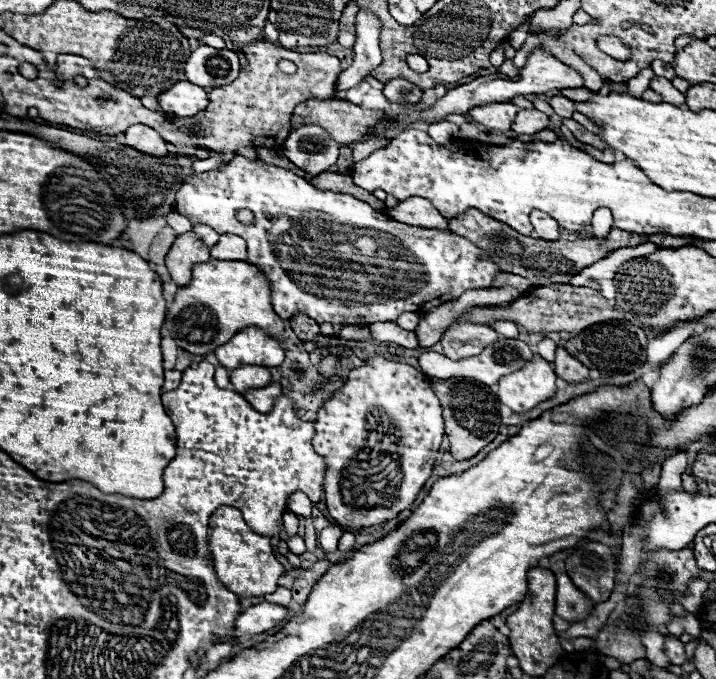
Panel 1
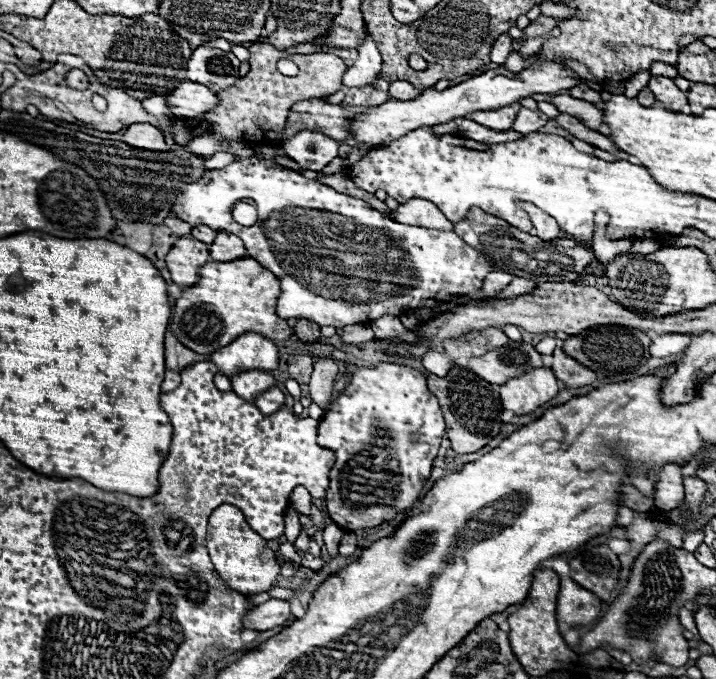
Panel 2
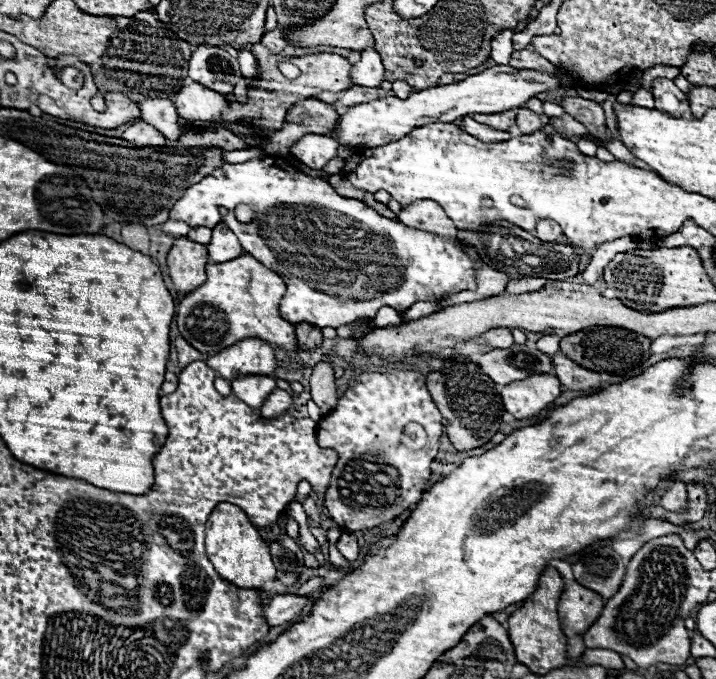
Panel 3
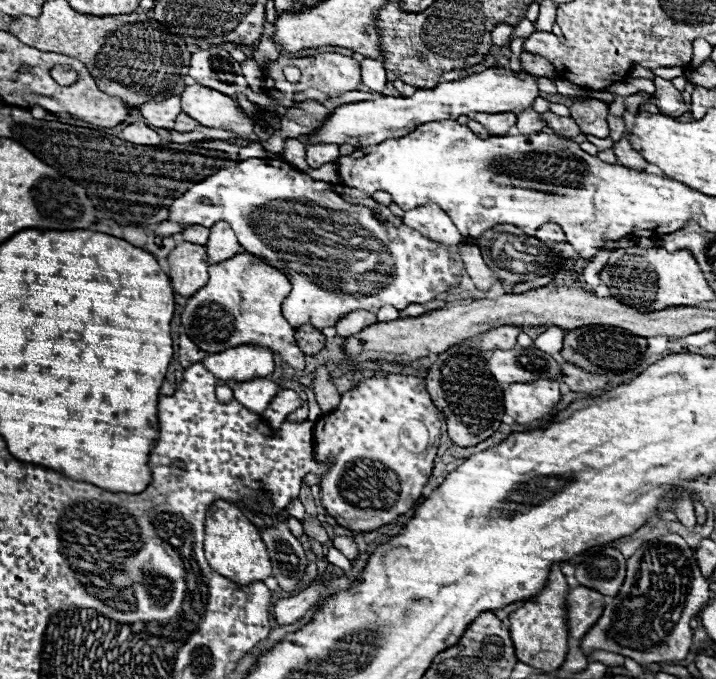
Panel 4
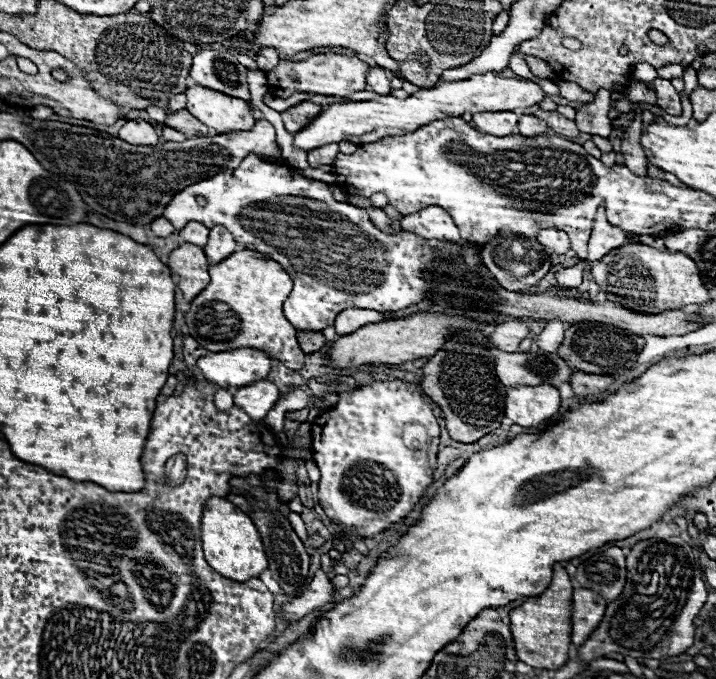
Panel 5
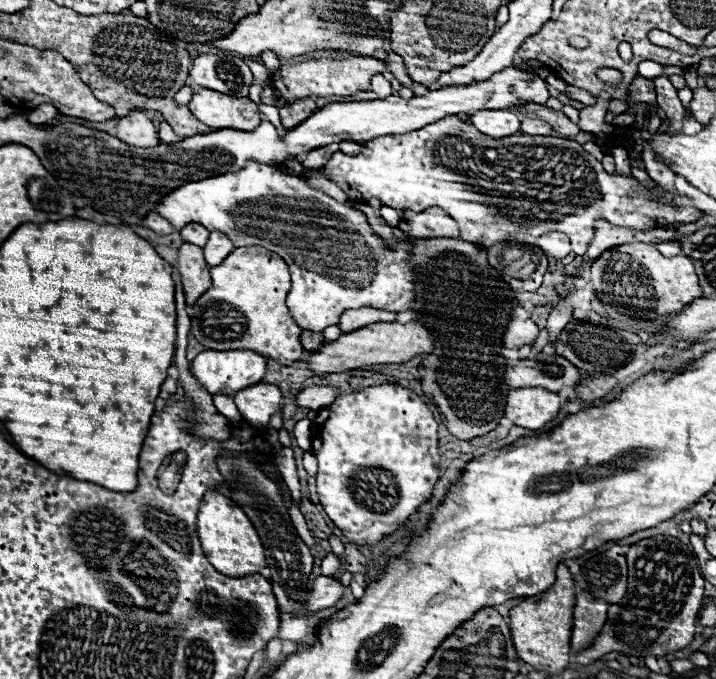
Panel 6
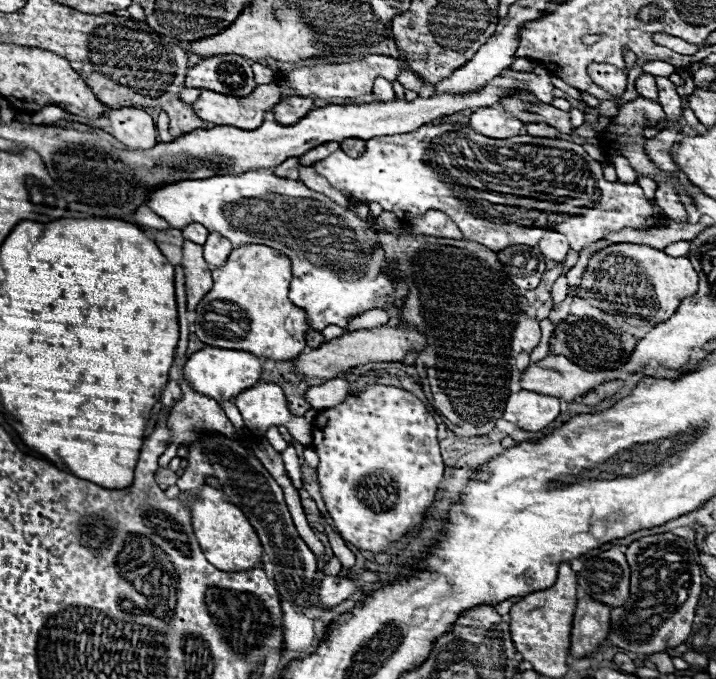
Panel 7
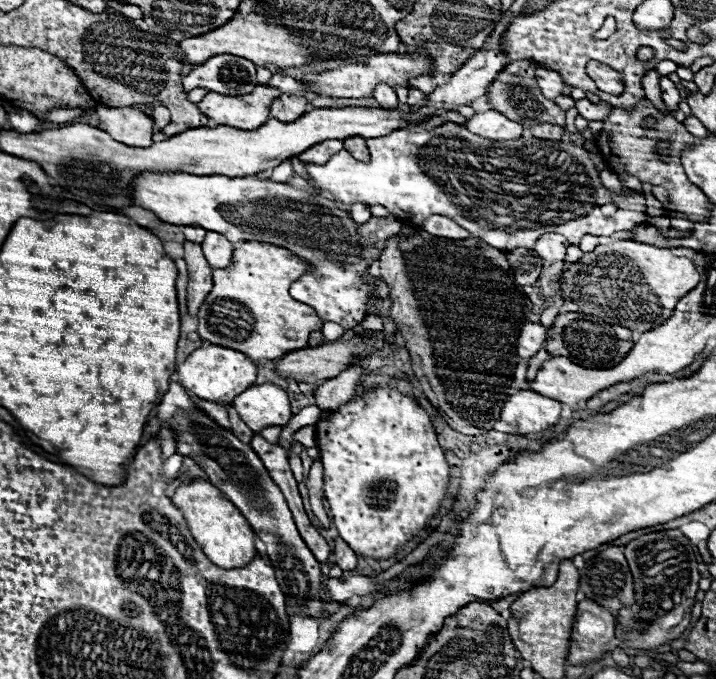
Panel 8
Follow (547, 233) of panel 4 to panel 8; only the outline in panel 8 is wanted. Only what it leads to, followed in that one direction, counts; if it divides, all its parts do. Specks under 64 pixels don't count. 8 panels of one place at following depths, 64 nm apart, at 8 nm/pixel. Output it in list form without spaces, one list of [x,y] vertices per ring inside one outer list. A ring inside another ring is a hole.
[[[556,232],[540,236],[534,246],[534,250],[548,262],[562,262],[566,256],[566,248],[568,248],[568,240]]]

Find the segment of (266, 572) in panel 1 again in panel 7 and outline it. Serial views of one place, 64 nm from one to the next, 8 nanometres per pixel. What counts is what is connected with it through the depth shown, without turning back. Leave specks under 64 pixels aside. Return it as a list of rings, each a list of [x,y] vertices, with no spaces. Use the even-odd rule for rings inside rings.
[[[204,486],[198,496],[192,500],[192,526],[194,534],[208,558],[218,570],[224,572],[246,572],[262,564],[262,546],[260,540],[248,522],[248,518],[236,508],[228,496],[212,486]]]

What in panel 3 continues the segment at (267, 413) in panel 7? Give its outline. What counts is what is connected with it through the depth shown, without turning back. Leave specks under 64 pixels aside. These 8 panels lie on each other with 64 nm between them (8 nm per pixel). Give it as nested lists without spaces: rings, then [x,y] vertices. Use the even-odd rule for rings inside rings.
[[[244,376],[244,380],[232,380],[232,392],[252,408],[260,408],[272,390],[276,390],[276,380],[270,376]]]

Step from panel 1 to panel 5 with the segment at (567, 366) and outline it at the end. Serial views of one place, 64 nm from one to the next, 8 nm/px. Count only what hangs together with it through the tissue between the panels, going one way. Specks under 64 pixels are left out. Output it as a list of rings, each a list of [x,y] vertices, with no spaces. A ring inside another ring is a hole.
[[[572,372],[572,376],[570,376],[572,390],[582,396],[604,392],[610,384],[612,384],[610,376],[588,376],[586,372]]]

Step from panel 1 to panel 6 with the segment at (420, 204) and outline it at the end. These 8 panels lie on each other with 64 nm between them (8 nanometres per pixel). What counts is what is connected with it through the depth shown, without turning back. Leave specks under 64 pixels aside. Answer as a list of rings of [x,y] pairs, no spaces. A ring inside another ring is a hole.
[[[428,208],[416,216],[400,220],[398,228],[414,238],[428,238],[428,236],[452,236],[458,238],[458,224],[442,210],[442,208]]]

